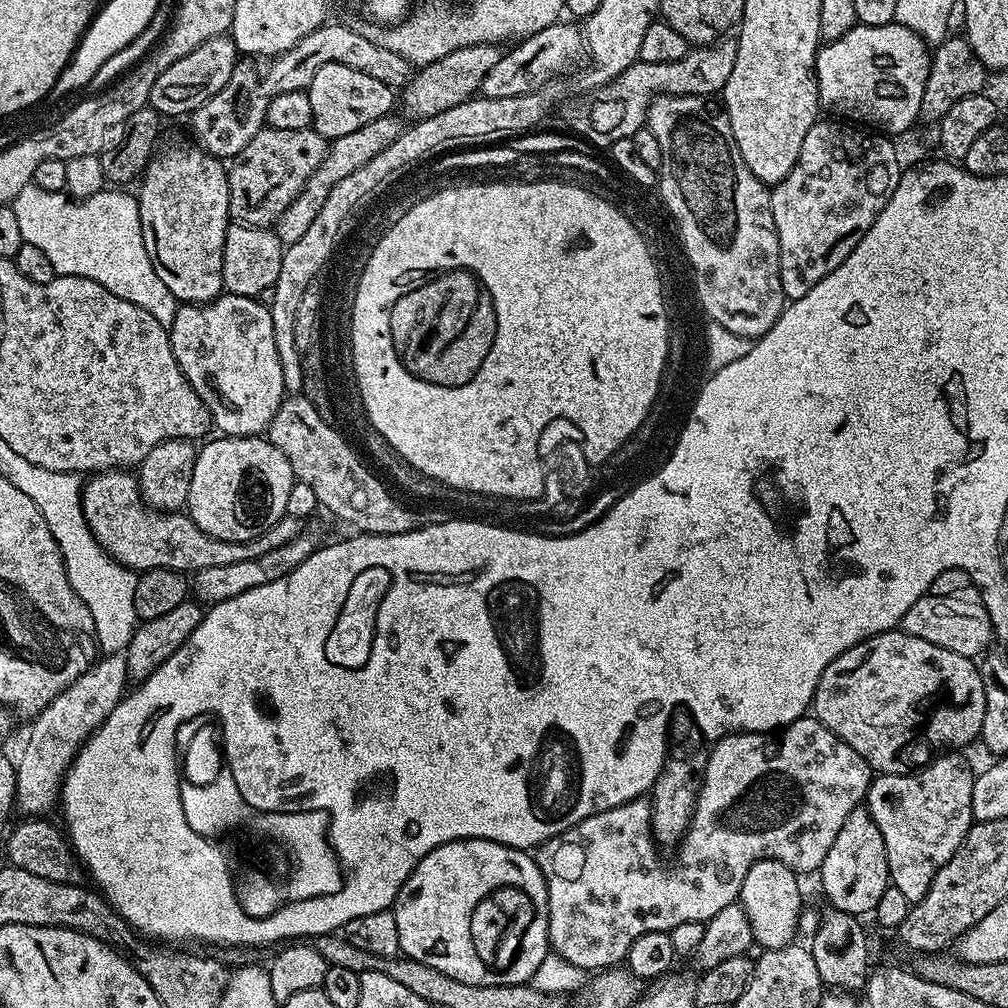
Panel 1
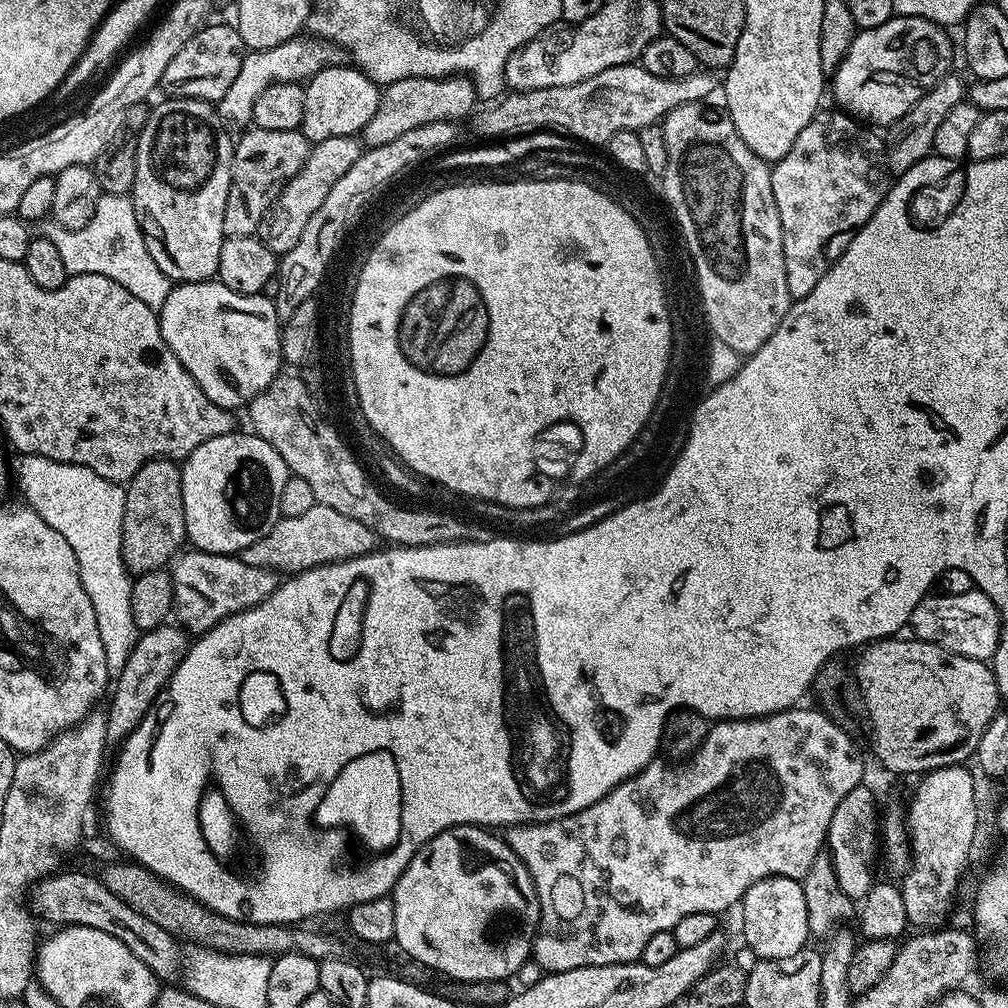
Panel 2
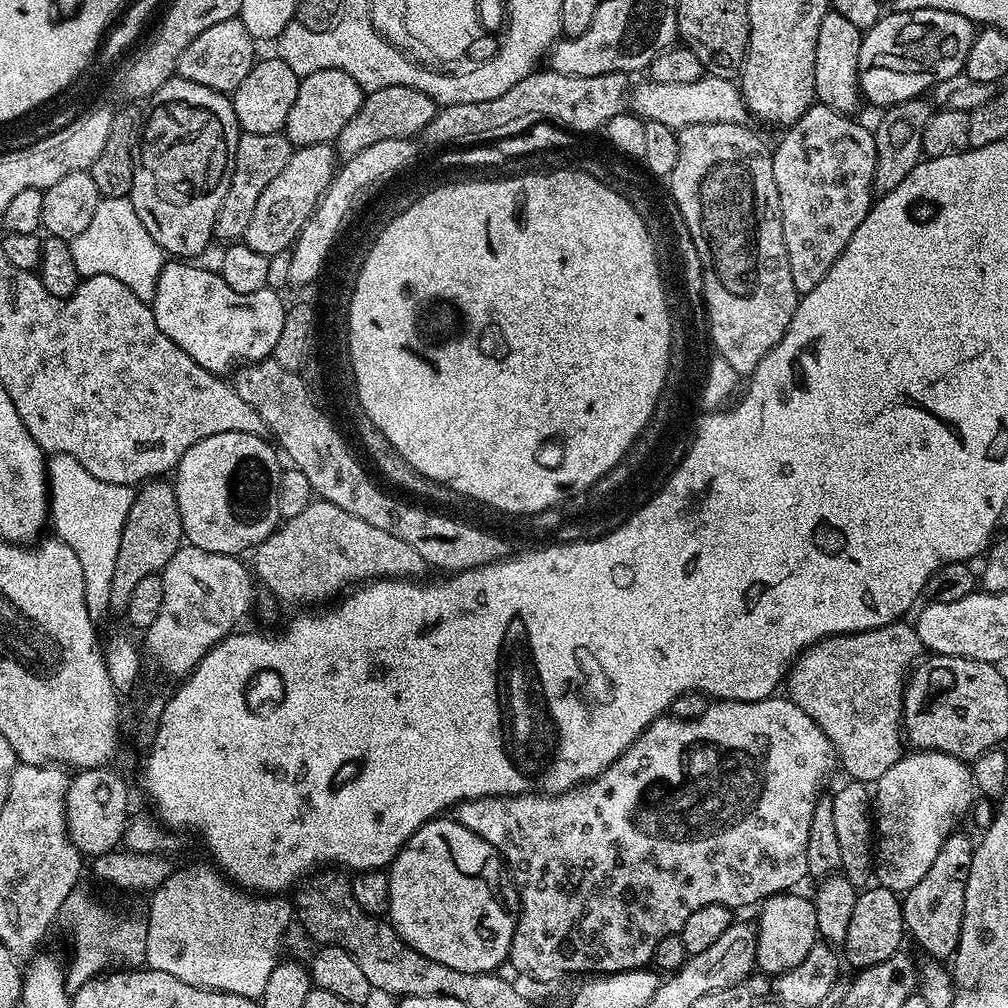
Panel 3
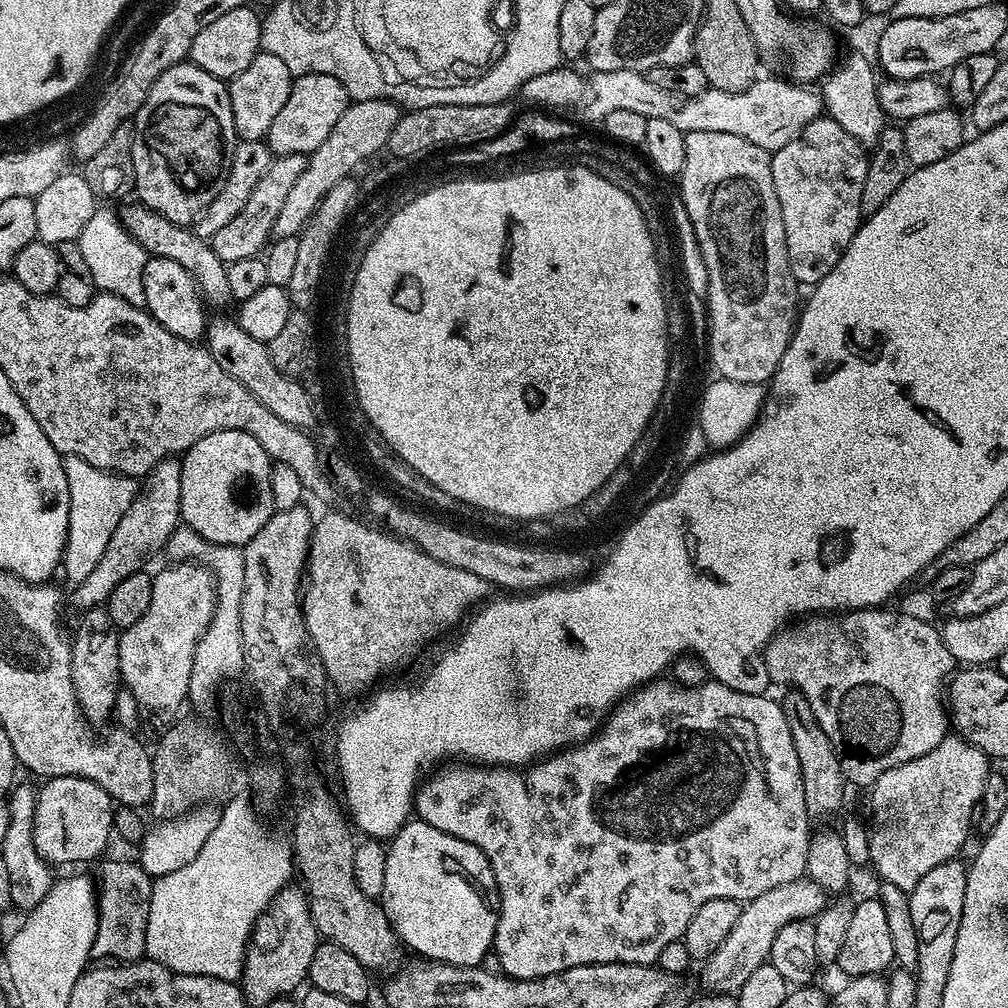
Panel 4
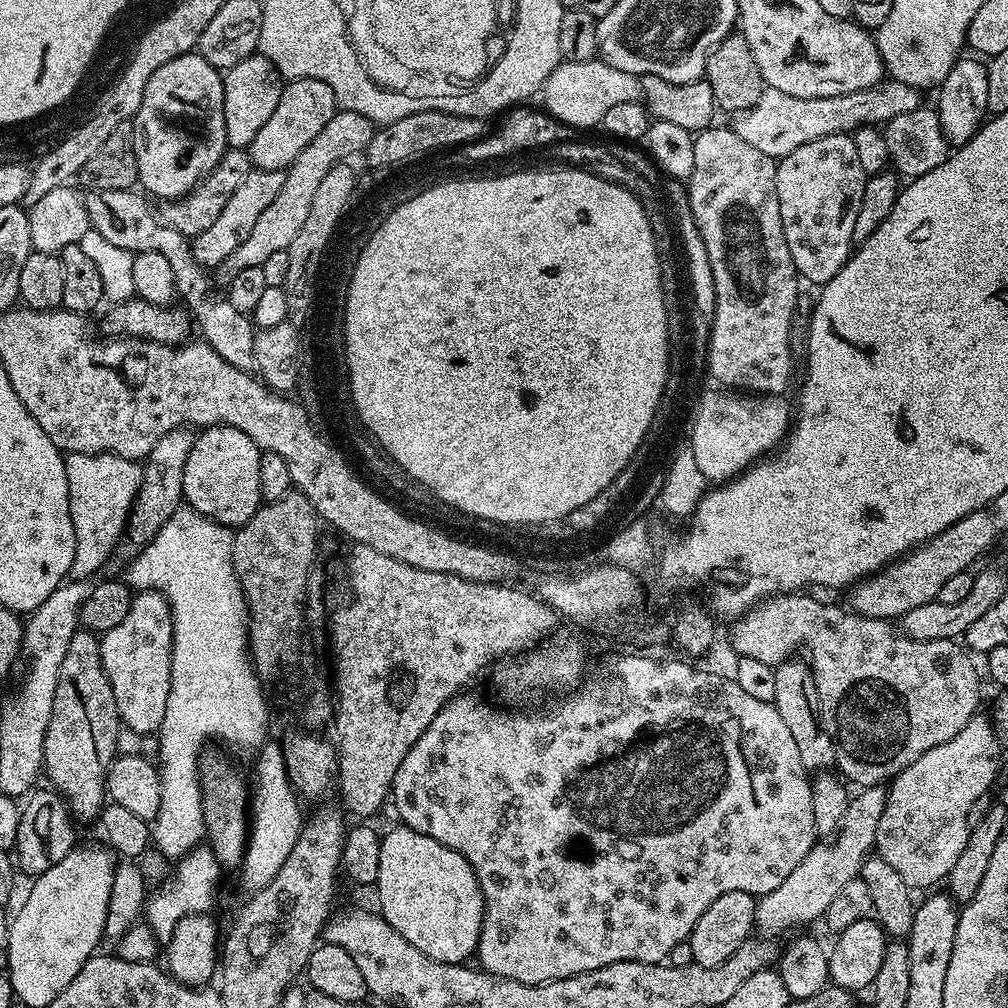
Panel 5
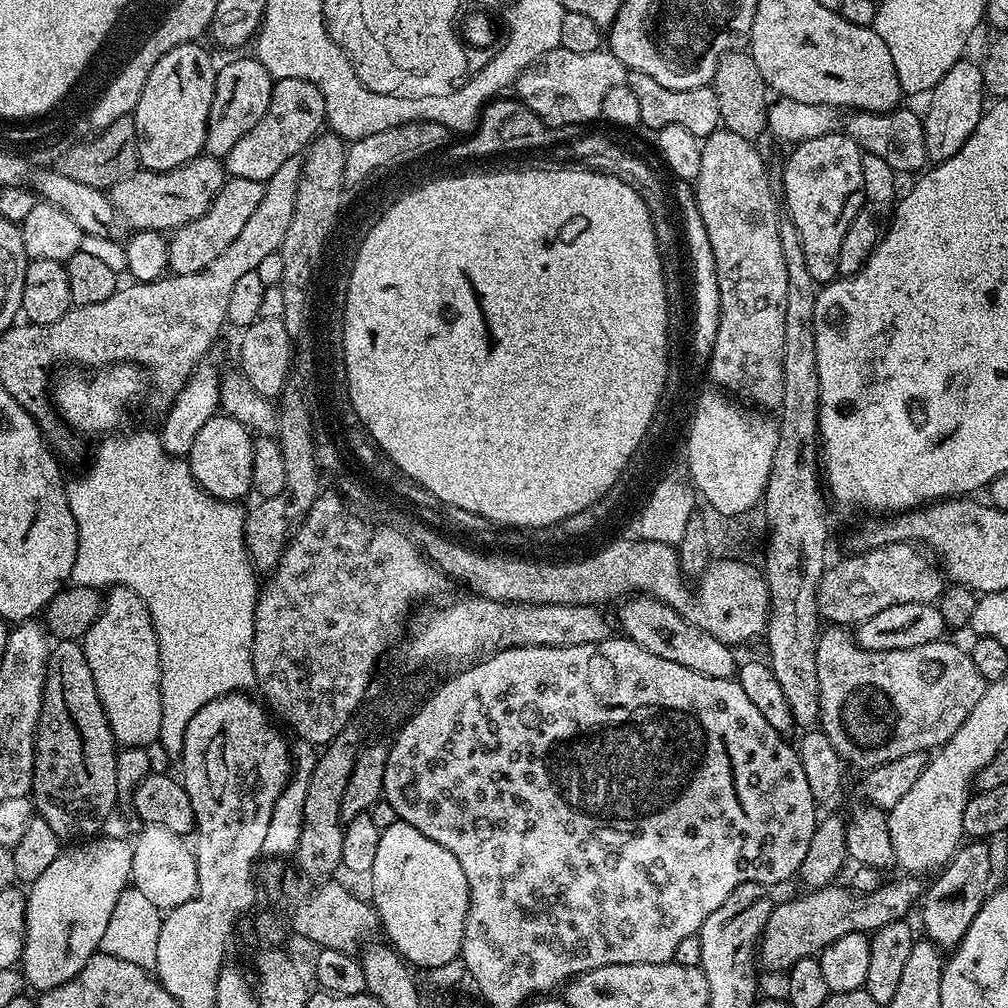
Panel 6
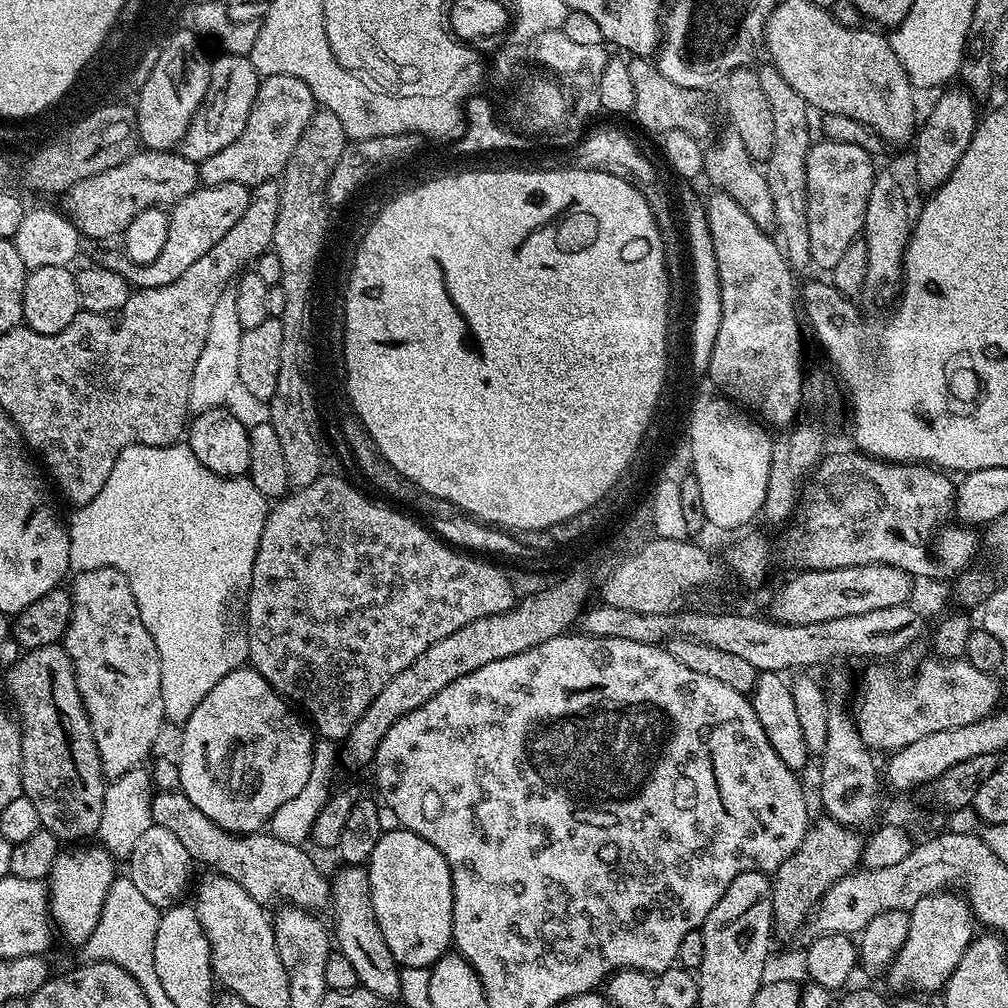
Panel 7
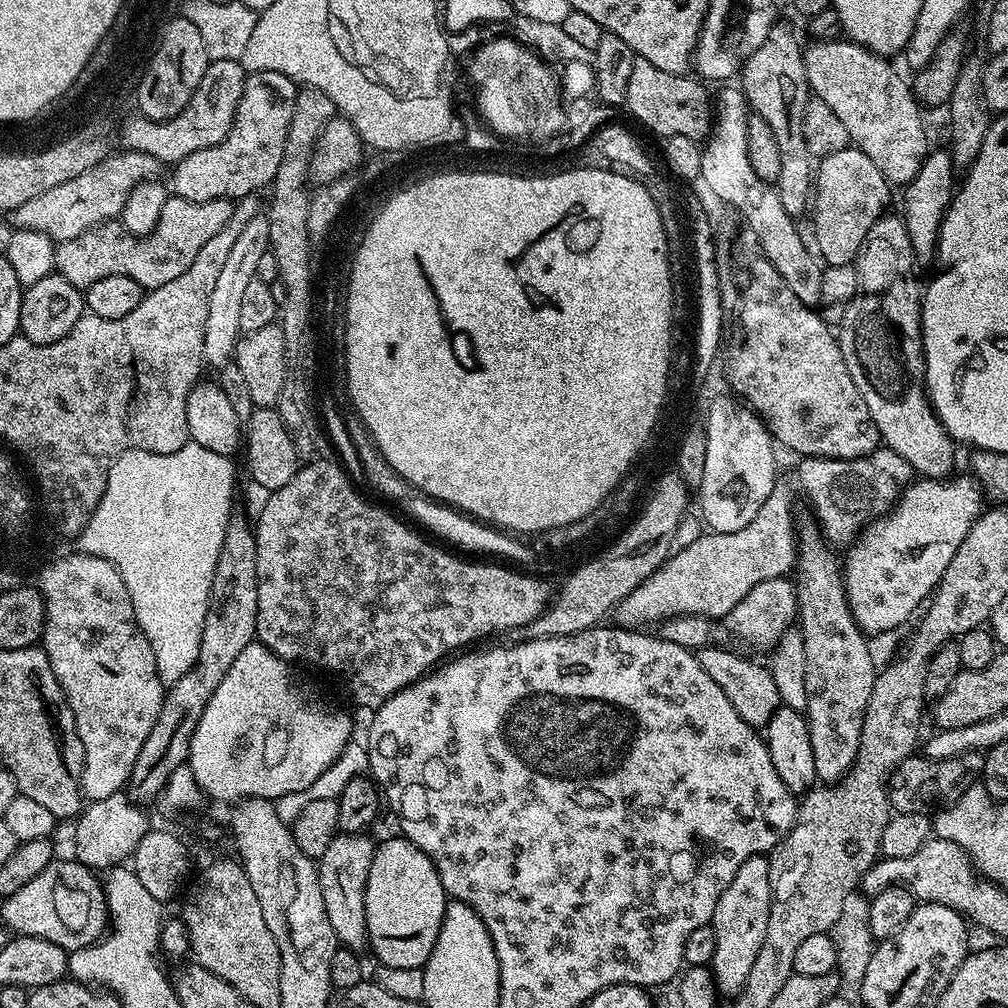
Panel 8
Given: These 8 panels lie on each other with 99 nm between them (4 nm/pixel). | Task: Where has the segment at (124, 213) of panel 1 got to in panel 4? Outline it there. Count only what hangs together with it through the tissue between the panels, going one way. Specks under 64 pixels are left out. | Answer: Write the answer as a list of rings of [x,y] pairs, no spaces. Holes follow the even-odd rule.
[[[104,206],[97,207],[96,212],[86,222],[86,230],[82,230],[78,241],[82,250],[82,258],[86,258],[86,266],[90,266],[92,281],[100,292],[109,292],[135,308],[144,308],[146,290],[142,290],[142,270],[148,261],[148,253],[124,228],[119,215]]]

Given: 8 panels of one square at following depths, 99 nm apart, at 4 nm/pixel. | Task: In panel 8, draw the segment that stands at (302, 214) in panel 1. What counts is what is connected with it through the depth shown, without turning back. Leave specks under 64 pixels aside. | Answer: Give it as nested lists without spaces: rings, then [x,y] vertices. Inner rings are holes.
[[[172,194],[169,195],[166,206],[162,206],[160,221],[156,223],[150,234],[132,236],[119,222],[100,224],[97,228],[78,234],[78,238],[59,241],[56,245],[54,268],[58,275],[66,278],[66,282],[81,290],[98,282],[98,278],[110,278],[110,274],[122,274],[126,278],[134,278],[134,282],[138,282],[145,290],[166,286],[166,282],[174,282],[178,274],[186,274],[186,270],[190,270],[190,262],[198,258],[198,250],[202,250],[202,246],[206,246],[206,242],[210,242],[210,238],[214,238],[214,234],[218,234],[218,230],[222,230],[222,226],[229,223],[233,211],[234,204],[230,200],[190,202],[186,198]]]

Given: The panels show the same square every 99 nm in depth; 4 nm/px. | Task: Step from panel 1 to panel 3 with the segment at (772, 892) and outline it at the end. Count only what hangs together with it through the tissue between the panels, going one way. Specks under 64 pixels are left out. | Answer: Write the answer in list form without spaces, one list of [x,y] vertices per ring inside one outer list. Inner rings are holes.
[[[789,890],[768,897],[759,905],[760,921],[755,921],[756,930],[756,968],[759,971],[783,974],[790,971],[806,954],[810,954],[810,946],[818,942],[818,918],[813,901],[807,896],[795,896]]]

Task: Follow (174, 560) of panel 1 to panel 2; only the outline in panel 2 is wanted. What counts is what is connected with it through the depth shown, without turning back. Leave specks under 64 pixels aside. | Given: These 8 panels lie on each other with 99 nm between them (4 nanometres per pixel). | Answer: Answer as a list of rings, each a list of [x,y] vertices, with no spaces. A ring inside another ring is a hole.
[[[317,503],[294,518],[281,516],[270,534],[266,534],[266,538],[258,538],[258,542],[250,542],[250,546],[239,552],[238,559],[246,562],[246,566],[270,568],[277,574],[295,574],[323,564],[365,556],[377,548],[378,537],[370,526],[362,526],[362,522],[346,518],[346,514],[338,514],[338,510],[330,510],[330,506]]]

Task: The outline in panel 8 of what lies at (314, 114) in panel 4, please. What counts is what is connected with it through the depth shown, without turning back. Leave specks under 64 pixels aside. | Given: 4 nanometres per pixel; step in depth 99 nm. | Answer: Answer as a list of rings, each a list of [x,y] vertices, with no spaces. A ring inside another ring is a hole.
[[[253,72],[245,75],[242,98],[238,98],[238,110],[234,114],[234,122],[232,123],[232,128],[226,134],[226,138],[222,142],[218,142],[218,146],[210,146],[206,150],[198,150],[198,154],[190,154],[190,158],[182,158],[182,162],[178,162],[174,165],[171,169],[171,191],[175,193],[175,195],[186,198],[190,202],[210,202],[211,200],[230,200],[236,202],[239,201],[239,196],[248,196],[251,192],[258,191],[259,188],[267,189],[269,185],[271,185],[272,180],[275,178],[278,171],[278,164],[282,162],[283,147],[286,146],[287,131],[290,130],[291,112],[294,110],[297,91],[298,85],[296,81],[281,72]]]

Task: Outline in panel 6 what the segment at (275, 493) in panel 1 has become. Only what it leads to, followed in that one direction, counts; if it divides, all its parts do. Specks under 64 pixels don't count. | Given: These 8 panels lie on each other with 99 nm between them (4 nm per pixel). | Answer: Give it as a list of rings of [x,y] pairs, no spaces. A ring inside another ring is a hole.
[[[217,414],[198,430],[194,446],[186,457],[192,476],[210,496],[219,500],[243,501],[244,495],[252,492],[252,441],[253,433],[242,422]]]

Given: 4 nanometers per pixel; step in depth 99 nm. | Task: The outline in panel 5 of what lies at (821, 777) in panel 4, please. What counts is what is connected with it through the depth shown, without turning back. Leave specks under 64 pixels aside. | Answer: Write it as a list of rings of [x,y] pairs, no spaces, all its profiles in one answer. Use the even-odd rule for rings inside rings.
[[[789,658],[775,665],[774,698],[771,703],[776,705],[782,723],[788,727],[794,743],[798,745],[802,766],[812,774],[831,769],[836,763],[836,747],[830,734],[826,734],[826,726],[822,726],[822,710],[818,710],[818,686],[814,686],[812,669],[803,659]]]

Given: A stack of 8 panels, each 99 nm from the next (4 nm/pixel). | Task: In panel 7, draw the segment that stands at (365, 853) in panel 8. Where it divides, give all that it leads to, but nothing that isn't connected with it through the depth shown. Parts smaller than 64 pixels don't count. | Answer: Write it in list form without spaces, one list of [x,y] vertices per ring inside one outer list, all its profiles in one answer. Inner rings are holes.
[[[347,864],[331,877],[332,895],[330,897],[331,927],[334,929],[334,944],[339,952],[346,954],[346,959],[353,964],[360,979],[359,987],[370,990],[384,1000],[395,1001],[400,995],[399,978],[401,967],[397,964],[394,954],[390,954],[390,946],[386,946],[386,938],[382,938],[382,926],[378,926],[378,918],[374,914],[374,902],[370,894],[370,878],[364,864]]]

